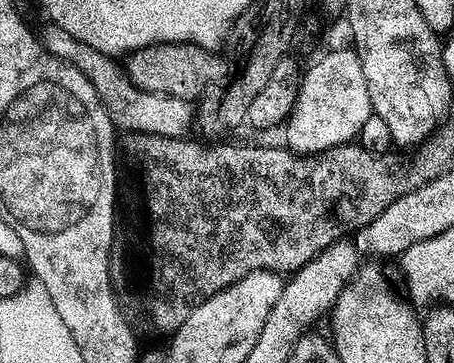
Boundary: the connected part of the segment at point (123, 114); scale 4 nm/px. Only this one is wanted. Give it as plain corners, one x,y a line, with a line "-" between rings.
54,28
51,31
51,38
46,38
45,44
48,51
63,61
75,65
89,83
97,91
101,103
107,108
107,114
120,130
127,129
128,134
132,133
152,133
162,137
186,138
191,129
191,108
192,102
185,99
177,99
173,95
161,95
153,91
141,91
133,82
127,78
124,66
119,65
114,56
93,51
80,40
73,39
68,32
63,29

